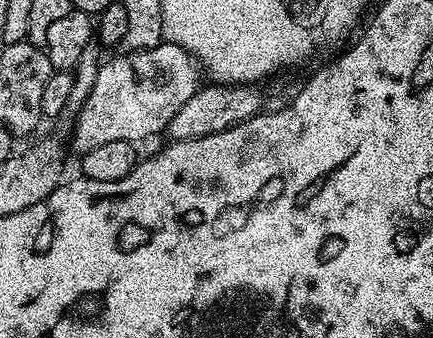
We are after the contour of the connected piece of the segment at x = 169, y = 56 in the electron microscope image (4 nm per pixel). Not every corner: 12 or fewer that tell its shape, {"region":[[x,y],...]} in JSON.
{"region":[[163,41],[101,64],[75,116],[78,153],[165,132],[200,88]]}

